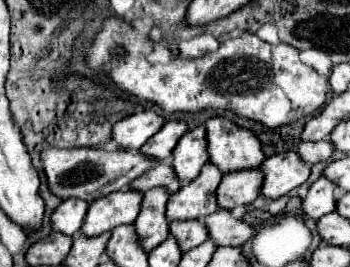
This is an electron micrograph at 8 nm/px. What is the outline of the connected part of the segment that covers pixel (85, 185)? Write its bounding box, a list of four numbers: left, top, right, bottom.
[40,148,156,202]

